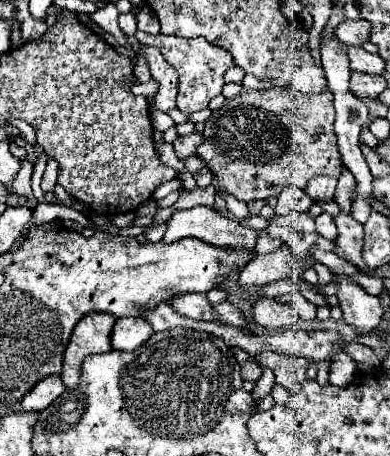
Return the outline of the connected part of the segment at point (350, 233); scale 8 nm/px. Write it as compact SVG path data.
M342 211L334 217L334 221L338 227L336 255L356 263L360 271L368 271L362 259L362 237L364 237L362 225L350 213L342 213Z

